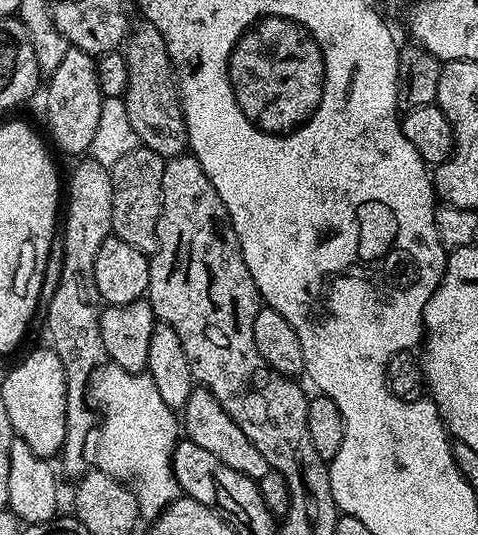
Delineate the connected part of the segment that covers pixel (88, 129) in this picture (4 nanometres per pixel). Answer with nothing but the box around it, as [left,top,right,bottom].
[45,46,103,157]

